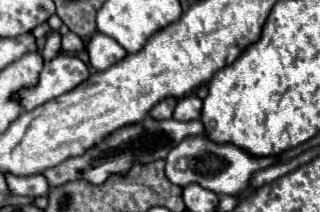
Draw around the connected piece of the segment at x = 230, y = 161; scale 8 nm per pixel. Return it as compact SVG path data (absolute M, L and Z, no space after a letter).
M205 132L201 136L187 136L181 144L177 144L165 158L167 162L167 178L177 184L177 186L189 186L189 184L199 184L219 196L223 194L239 194L243 192L253 174L257 170L269 168L279 160L279 156L249 156L249 152L241 152L241 148L233 148L233 144L217 144L213 140L209 140L209 136L205 136Z

